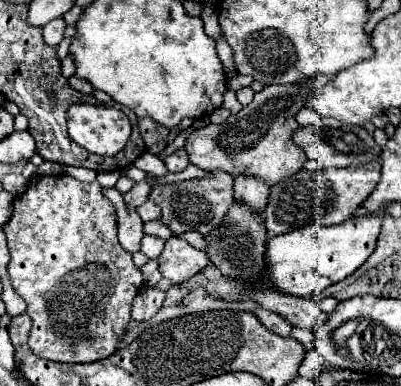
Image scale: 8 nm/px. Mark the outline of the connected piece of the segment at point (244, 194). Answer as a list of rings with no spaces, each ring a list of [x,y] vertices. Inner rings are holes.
[[[242,175],[234,181],[234,191],[236,201],[246,201],[250,207],[262,211],[266,207],[270,187],[266,187],[262,179],[250,179],[250,175]]]

